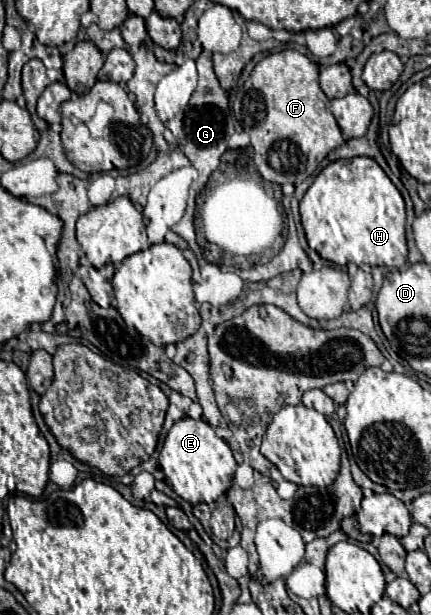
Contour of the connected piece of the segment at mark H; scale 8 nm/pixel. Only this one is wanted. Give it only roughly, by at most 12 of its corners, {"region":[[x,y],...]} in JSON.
{"region":[[371,157],[329,163],[299,211],[339,267],[407,263],[403,197]]}

